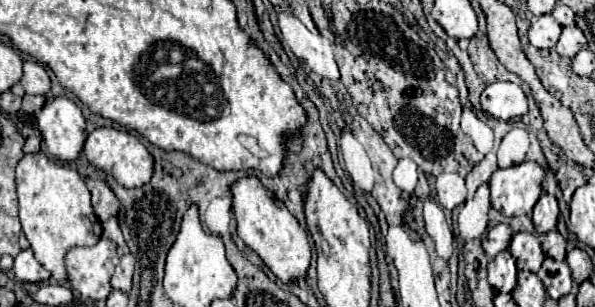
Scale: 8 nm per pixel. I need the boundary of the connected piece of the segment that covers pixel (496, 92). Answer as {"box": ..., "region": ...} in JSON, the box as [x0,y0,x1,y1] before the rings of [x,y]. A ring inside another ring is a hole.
{"box":[480,81,528,119],"region":[[[496,81],[486,85],[480,95],[482,109],[496,119],[512,119],[528,113],[528,99],[520,85],[508,81]]]}

